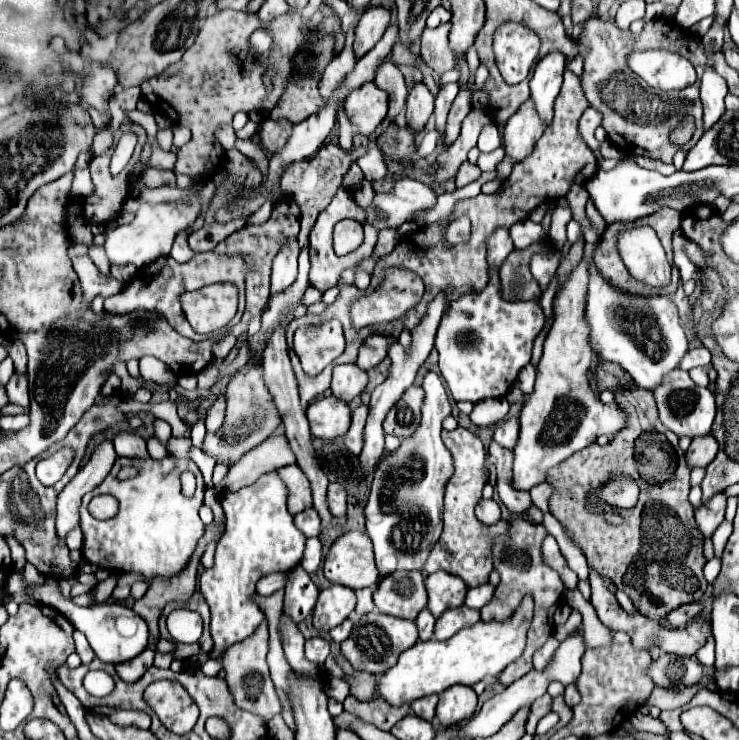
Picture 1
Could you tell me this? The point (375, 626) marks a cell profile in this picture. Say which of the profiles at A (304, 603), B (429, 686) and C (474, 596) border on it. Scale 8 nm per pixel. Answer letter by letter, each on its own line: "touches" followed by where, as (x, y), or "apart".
A: apart
B: touches (398, 657)
C: apart

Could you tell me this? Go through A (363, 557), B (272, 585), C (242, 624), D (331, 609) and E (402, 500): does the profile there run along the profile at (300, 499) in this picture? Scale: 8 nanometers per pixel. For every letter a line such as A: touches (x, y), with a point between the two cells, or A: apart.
A: apart
B: apart
C: touches (287, 493)
D: apart
E: apart

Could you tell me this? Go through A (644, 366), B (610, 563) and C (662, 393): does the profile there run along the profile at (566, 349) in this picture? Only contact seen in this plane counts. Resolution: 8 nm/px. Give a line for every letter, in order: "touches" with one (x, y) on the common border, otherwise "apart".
A: touches (585, 311)
B: touches (568, 458)
C: apart

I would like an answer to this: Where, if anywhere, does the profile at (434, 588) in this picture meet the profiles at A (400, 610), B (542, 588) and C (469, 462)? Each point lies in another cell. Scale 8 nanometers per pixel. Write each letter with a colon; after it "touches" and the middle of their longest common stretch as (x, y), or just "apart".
A: touches (427, 592)
B: apart
C: touches (453, 575)

